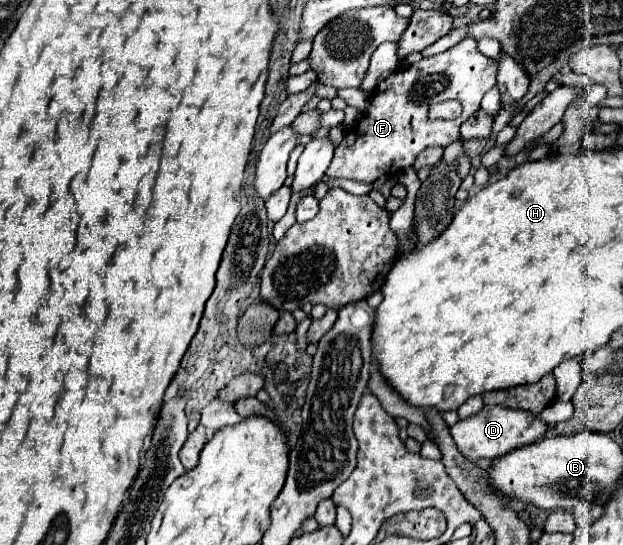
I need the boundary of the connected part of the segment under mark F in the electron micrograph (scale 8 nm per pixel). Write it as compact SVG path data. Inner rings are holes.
M465 38L447 52L423 58L405 70L395 70L375 88L367 114L357 122L357 128L351 128L351 134L343 136L325 174L373 184L385 174L397 174L413 166L417 154L425 148L447 148L461 138L459 126L475 114L483 94L493 88L495 76L497 64L477 50L473 38ZM445 100L459 100L463 106L461 116L455 120L431 120L427 116L429 106Z

